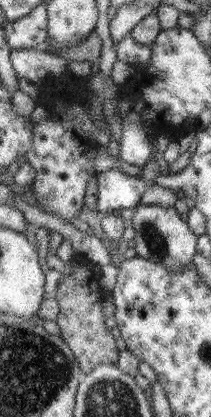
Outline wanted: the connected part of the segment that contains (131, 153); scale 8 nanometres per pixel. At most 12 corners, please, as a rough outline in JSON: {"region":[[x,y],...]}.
{"region":[[123,121],[118,158],[142,168],[152,145],[137,123]]}

